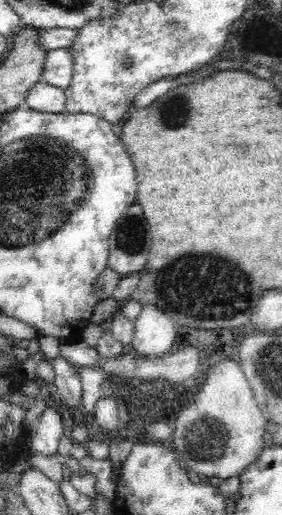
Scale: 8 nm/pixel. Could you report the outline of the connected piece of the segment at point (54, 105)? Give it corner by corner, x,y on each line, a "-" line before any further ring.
40,79
31,86
26,101
30,109
36,112
60,114
65,113
67,96
64,89
53,87

